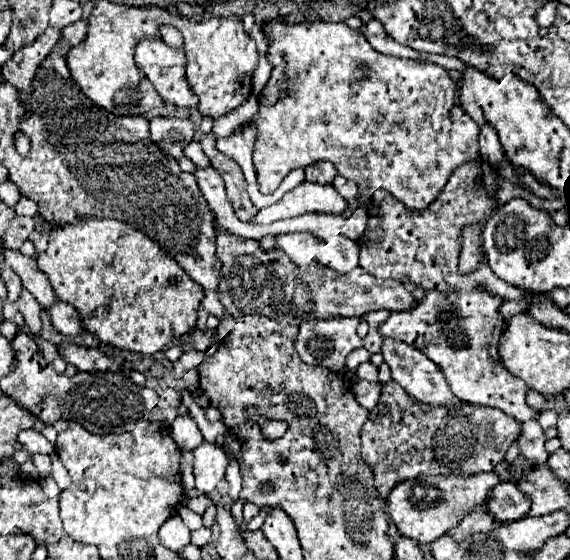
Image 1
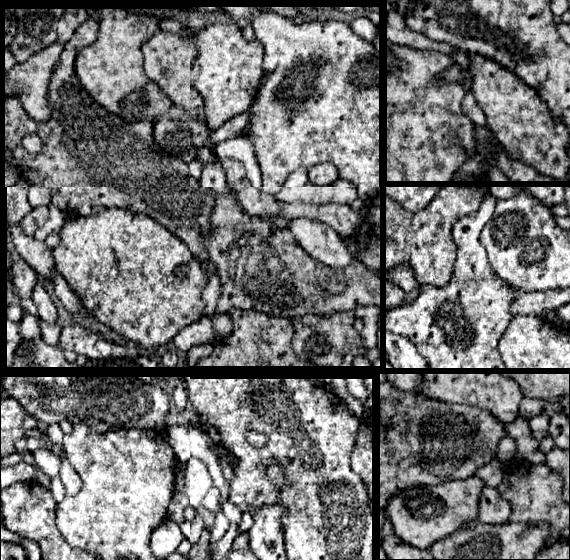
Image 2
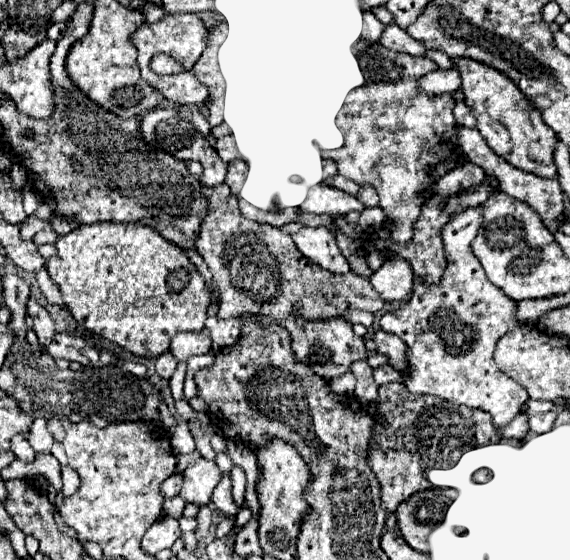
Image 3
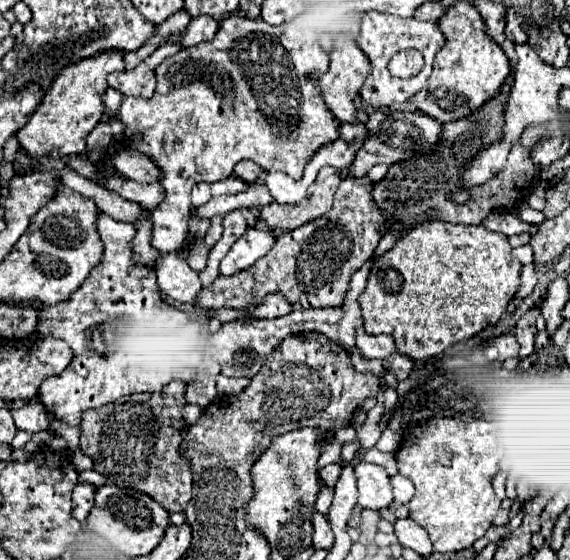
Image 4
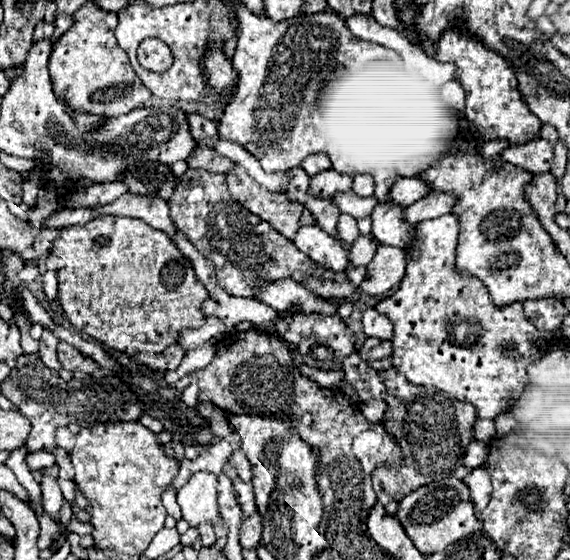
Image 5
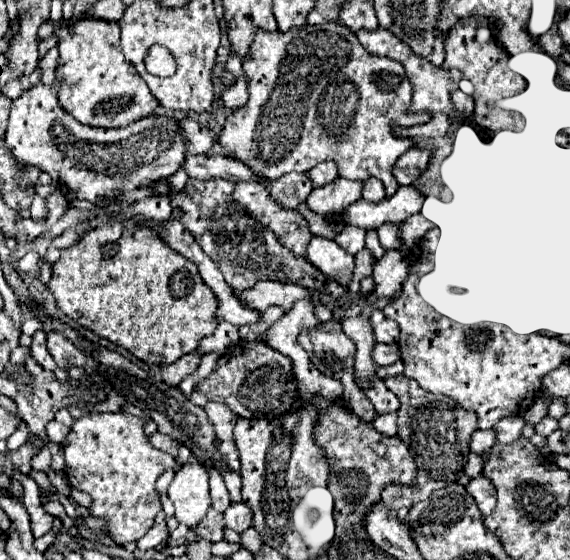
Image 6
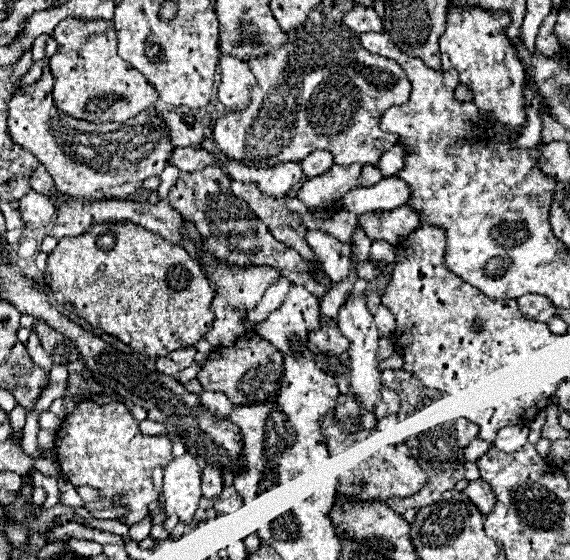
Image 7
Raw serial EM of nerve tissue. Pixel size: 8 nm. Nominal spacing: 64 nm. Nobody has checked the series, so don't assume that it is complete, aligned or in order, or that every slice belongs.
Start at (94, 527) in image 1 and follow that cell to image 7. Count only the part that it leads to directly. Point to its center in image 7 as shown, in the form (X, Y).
(100, 445)

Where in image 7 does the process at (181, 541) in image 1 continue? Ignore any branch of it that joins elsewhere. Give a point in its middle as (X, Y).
(139, 532)

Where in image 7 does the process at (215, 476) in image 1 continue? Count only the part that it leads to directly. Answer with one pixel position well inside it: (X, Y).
(182, 475)

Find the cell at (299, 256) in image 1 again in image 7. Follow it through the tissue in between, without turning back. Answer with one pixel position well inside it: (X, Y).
(335, 257)

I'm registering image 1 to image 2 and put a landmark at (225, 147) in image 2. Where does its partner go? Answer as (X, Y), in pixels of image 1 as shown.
(221, 146)

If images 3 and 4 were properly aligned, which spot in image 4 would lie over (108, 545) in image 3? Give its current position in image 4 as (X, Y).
(461, 545)

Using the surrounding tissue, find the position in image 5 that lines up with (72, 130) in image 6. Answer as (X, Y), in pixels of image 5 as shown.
(65, 123)

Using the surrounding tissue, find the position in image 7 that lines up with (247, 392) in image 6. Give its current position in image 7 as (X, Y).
(242, 383)

